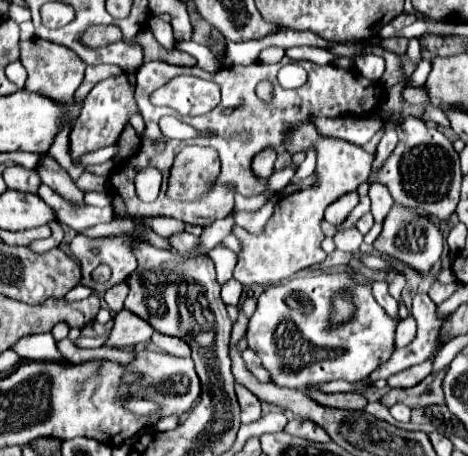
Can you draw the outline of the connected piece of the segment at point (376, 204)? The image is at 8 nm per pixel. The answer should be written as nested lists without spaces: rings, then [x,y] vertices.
[[[374,183],[370,186],[368,196],[371,199],[371,213],[374,221],[383,223],[394,204],[388,188],[380,183]]]

